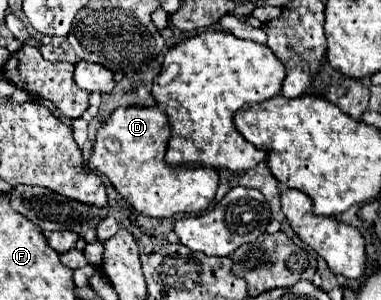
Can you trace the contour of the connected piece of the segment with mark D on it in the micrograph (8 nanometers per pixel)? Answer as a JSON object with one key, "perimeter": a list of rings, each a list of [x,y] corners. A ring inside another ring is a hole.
{"perimeter":[[[119,107],[99,127],[87,165],[91,171],[103,173],[137,213],[161,219],[173,215],[201,215],[215,199],[219,185],[217,171],[213,167],[169,167],[163,161],[169,137],[169,119],[159,107]]]}

